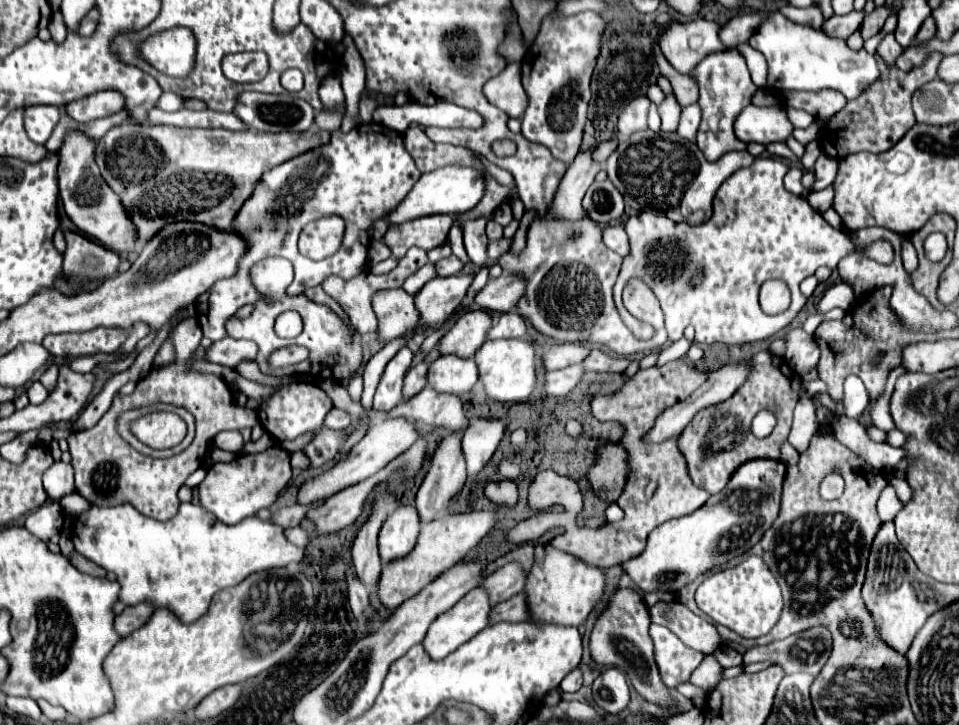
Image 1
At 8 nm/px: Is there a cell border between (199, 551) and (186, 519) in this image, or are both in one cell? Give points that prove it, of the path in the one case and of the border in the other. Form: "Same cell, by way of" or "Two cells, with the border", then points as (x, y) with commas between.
Same cell, by way of (195, 535)

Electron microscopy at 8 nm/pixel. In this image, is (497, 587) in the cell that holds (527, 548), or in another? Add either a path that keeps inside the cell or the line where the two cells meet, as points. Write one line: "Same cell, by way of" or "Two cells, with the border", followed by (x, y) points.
Two cells, with the border (484, 577), (491, 575), (496, 569), (511, 562), (519, 563), (522, 569), (527, 572)

